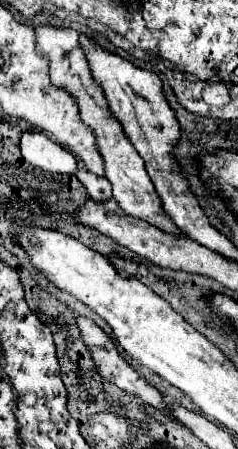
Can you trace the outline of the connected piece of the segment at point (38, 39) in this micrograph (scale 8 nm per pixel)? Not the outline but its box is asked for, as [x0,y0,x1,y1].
[35,24,179,234]

